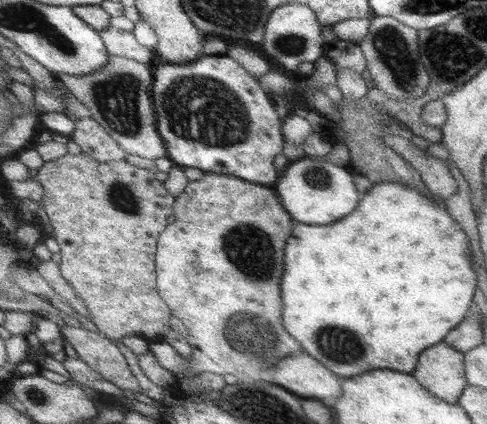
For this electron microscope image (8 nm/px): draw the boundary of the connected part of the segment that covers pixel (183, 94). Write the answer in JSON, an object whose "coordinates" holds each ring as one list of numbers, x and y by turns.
{"coordinates":[[211,54,190,64,167,62,157,67,155,75,153,96,156,111,160,113,159,130,167,142,169,158,173,162,185,168,238,176,264,186,275,187,279,183,281,175,276,171,276,155,287,149,285,120,278,115,273,95,242,63,228,55]]}

